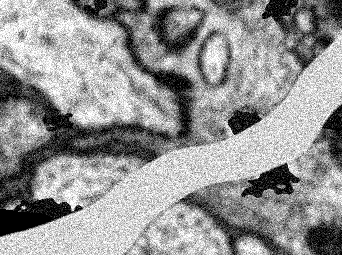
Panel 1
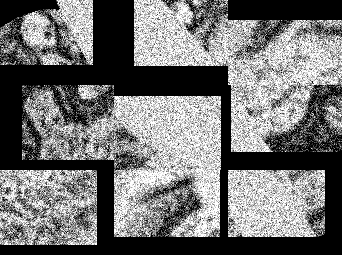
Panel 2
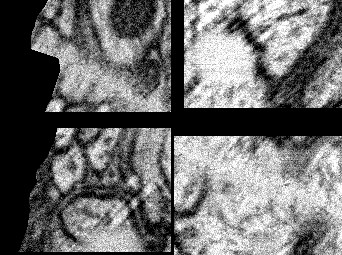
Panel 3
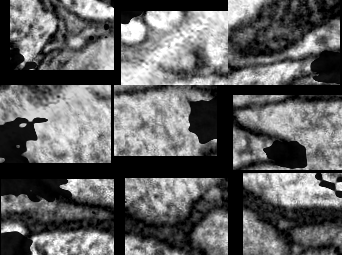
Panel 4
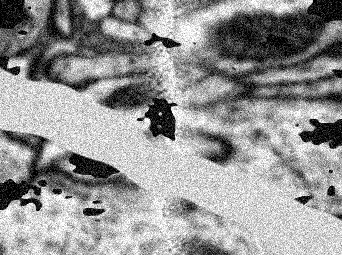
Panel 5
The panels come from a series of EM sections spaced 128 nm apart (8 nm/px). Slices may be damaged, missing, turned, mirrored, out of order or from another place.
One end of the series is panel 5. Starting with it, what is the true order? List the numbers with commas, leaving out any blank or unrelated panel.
5, 3, 4, 2, 1

